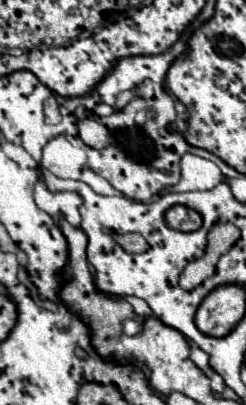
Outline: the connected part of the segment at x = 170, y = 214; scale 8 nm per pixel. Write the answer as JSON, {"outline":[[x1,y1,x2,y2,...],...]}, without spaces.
{"outline":[[175,205,165,213,165,221,171,229,177,231,197,231,203,223,201,215,195,209,183,207,183,205]]}

